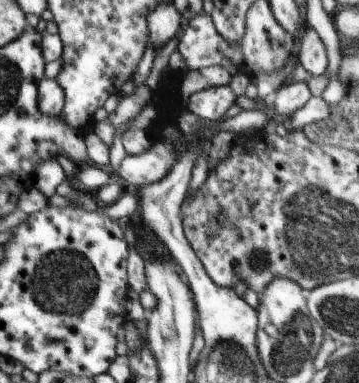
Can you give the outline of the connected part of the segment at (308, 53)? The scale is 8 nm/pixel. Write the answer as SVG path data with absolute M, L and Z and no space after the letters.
M307 28L298 54L299 62L309 74L312 76L326 74L328 58L325 44L321 42L321 38L313 28Z

